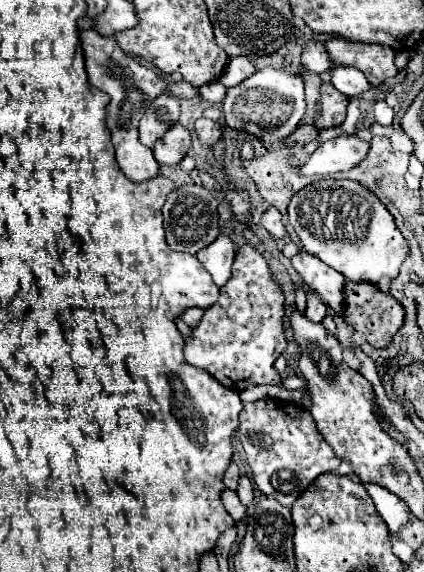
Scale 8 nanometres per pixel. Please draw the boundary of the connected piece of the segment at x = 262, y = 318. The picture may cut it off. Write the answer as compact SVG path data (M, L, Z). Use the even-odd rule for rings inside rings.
M245 245L237 251L233 273L221 289L217 303L205 309L201 323L193 329L193 339L185 341L185 359L193 367L211 373L221 385L237 389L251 379L251 385L275 385L281 375L273 363L283 353L283 293L271 279L267 261Z

